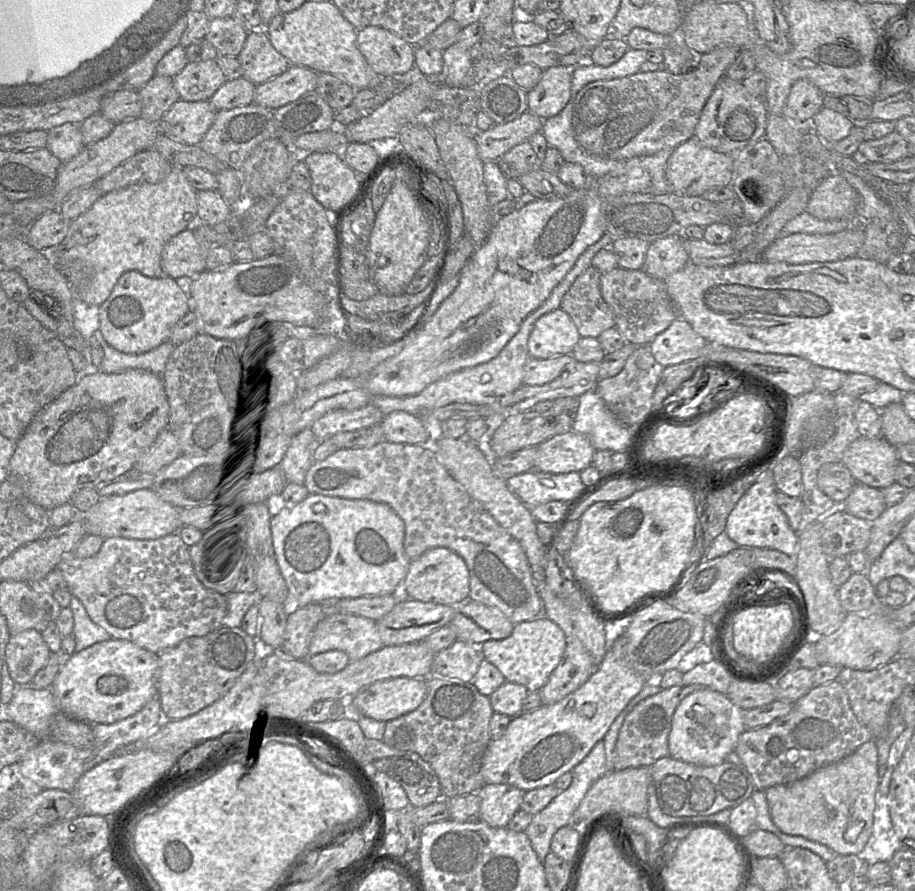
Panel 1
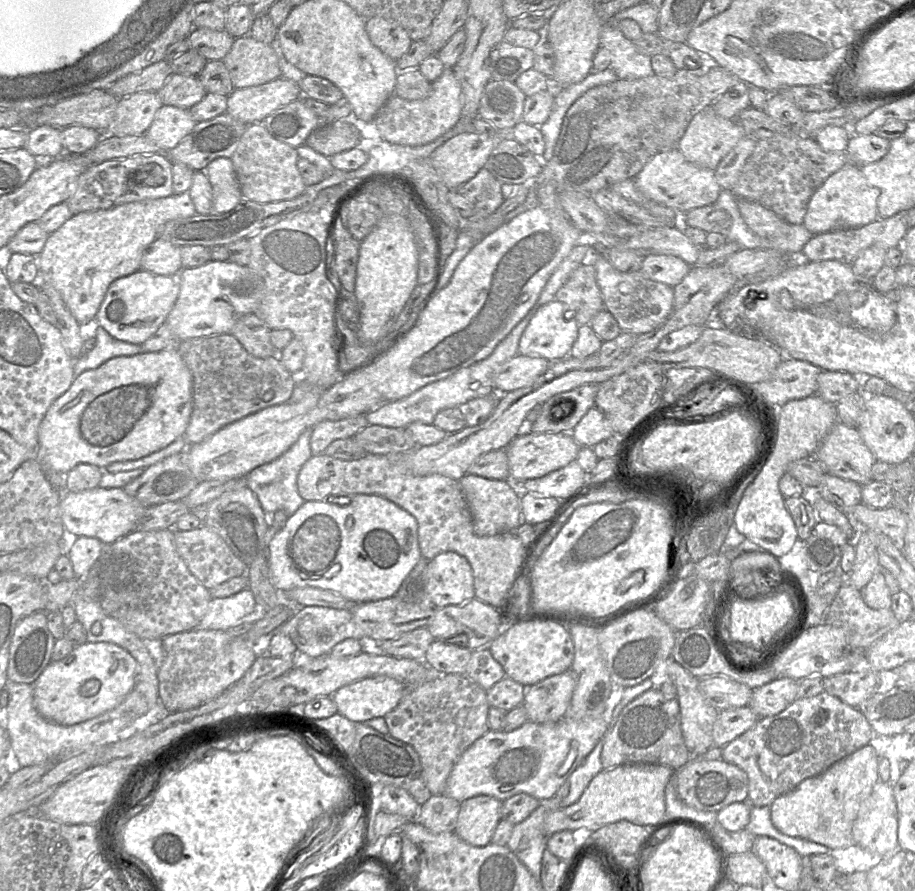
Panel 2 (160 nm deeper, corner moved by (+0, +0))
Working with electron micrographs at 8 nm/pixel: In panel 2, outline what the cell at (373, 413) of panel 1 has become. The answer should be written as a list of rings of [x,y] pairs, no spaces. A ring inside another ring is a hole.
[[[365,414],[335,421],[321,421],[312,429],[311,452],[313,455],[323,454],[328,445],[334,440],[354,437],[357,432],[368,425],[369,422]]]

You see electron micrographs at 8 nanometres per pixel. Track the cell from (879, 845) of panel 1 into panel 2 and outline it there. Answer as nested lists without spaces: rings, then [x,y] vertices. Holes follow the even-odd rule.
[[[856,845],[833,849],[830,855],[835,860],[837,872],[846,875],[855,872],[867,872],[883,860],[881,855],[871,853]]]

